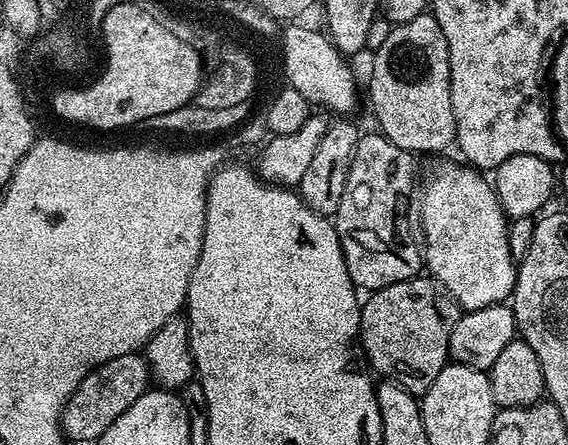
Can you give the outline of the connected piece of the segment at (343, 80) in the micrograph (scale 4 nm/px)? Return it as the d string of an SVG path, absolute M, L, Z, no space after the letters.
M299 24L288 25L291 27L288 30L286 27L281 34L281 41L283 40L283 70L287 73L286 81L297 92L301 92L301 96L305 96L305 100L311 103L312 107L322 108L332 115L335 113L335 116L350 115L347 113L359 102L359 86L355 83L354 72L347 67L348 59L340 54L338 48L333 45L322 29L314 30L311 26L295 25Z

